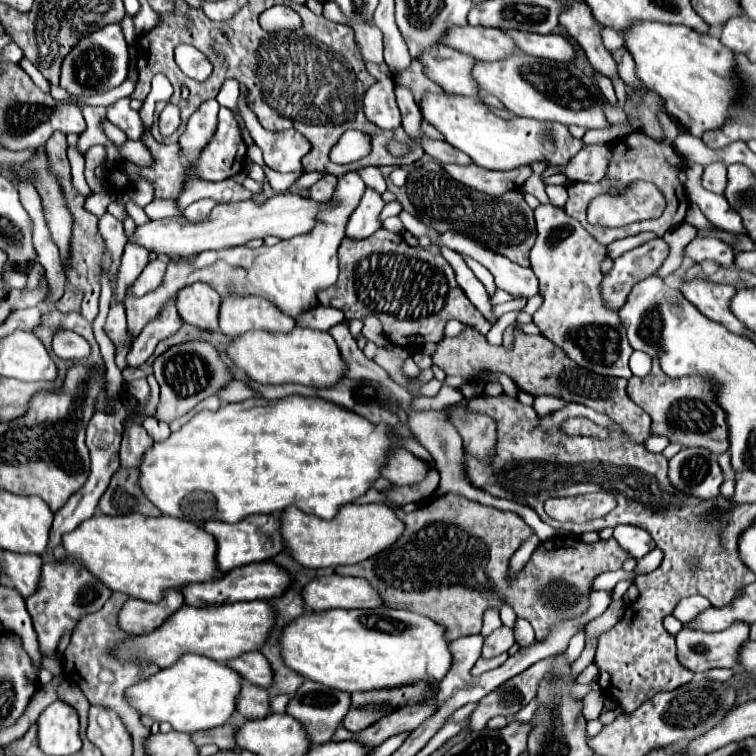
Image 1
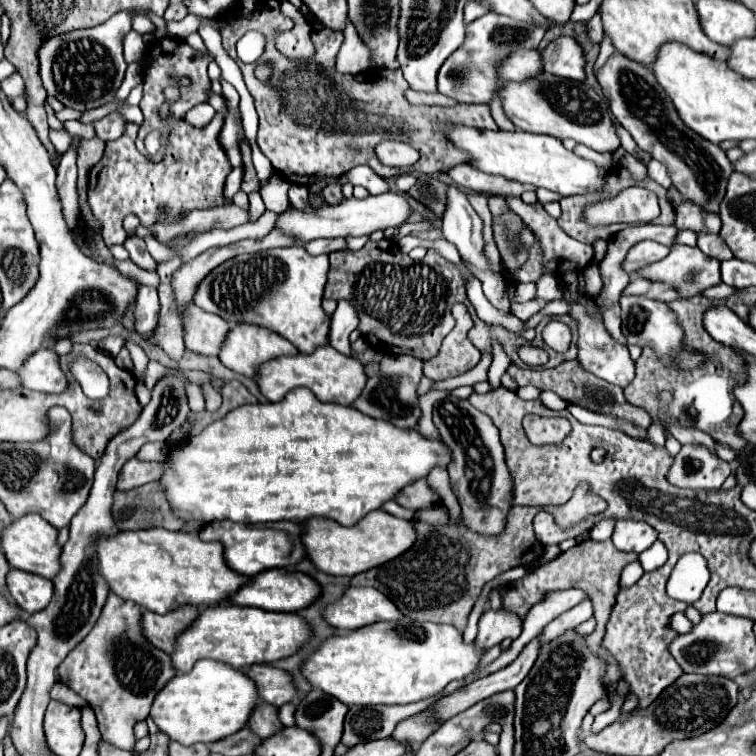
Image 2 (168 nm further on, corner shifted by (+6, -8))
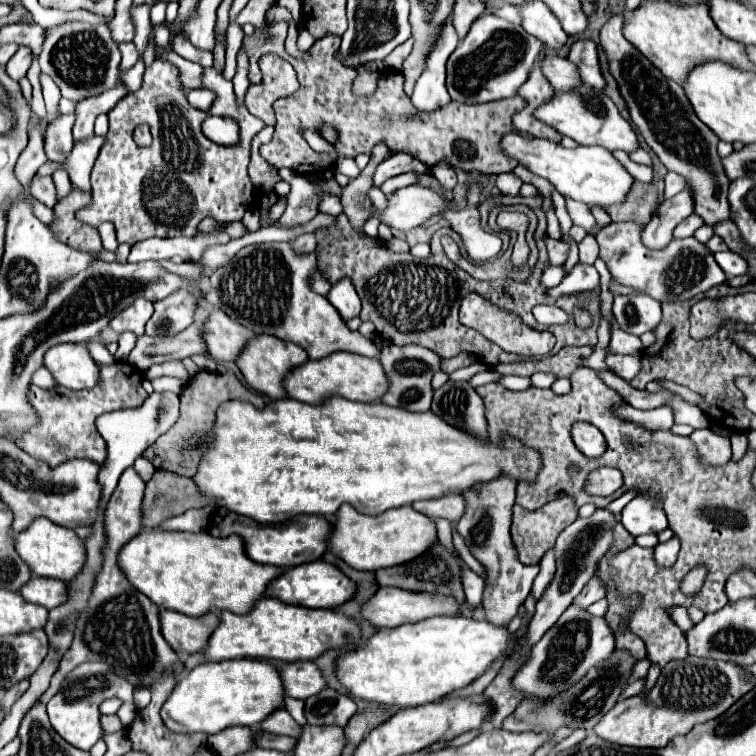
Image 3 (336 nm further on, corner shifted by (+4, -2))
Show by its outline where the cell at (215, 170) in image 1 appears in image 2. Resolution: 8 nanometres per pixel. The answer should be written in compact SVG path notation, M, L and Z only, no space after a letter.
M161 106L159 110L163 116L161 120L171 128L167 136L167 154L161 162L151 162L137 152L134 140L139 126L127 122L123 136L107 142L103 158L89 172L89 206L93 214L103 222L103 240L107 246L125 242L123 218L129 212L139 218L141 226L153 226L157 222L173 222L187 210L231 204L223 194L231 164L217 140L223 126L223 114L217 112L207 126L195 128L185 120L171 118L167 106Z

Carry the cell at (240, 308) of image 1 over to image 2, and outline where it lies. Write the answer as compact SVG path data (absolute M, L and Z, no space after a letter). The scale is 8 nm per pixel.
M239 324L227 334L227 344L223 344L219 360L233 372L255 380L257 368L263 362L295 354L299 354L299 350L279 334L263 330L261 326Z

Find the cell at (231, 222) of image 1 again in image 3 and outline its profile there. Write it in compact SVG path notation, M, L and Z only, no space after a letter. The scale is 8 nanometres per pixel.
M419 184L401 188L387 196L387 208L377 210L371 208L371 216L377 216L377 220L389 228L395 230L411 230L417 228L421 222L425 222L433 214L441 214L447 208L447 200L433 192L431 188L423 188Z

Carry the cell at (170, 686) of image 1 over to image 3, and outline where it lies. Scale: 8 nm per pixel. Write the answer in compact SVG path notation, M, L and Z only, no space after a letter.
M253 658L205 662L195 666L187 676L179 678L161 708L161 718L173 732L217 734L229 726L253 726L263 722L275 708L281 706L281 700L283 684L273 664Z

